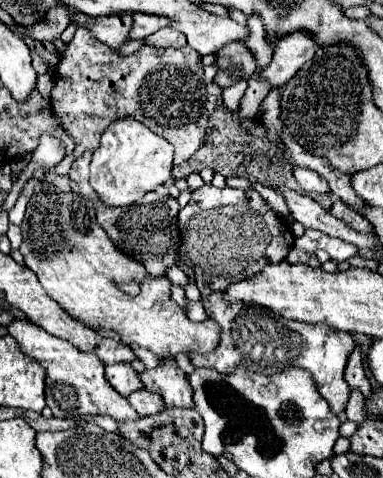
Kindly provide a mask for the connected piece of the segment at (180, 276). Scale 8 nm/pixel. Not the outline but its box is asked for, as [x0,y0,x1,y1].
[167,266,189,288]

